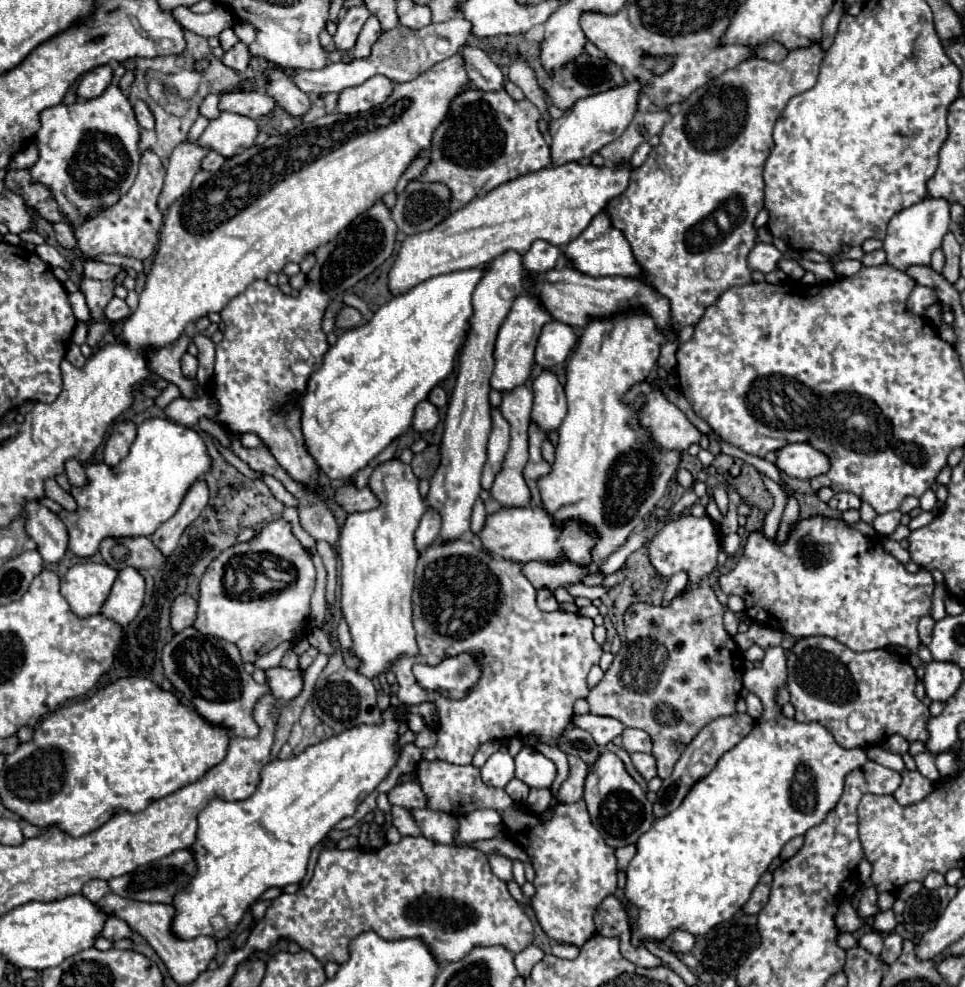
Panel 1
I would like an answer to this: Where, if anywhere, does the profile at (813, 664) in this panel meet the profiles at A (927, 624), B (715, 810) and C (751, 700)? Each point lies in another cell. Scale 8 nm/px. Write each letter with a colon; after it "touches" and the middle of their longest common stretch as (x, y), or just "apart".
A: apart
B: touches (830, 733)
C: apart

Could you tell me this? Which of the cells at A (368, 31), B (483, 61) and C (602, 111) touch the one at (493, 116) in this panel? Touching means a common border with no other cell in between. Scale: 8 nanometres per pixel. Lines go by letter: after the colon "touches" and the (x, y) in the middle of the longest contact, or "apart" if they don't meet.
A: apart
B: touches (484, 90)
C: touches (549, 150)

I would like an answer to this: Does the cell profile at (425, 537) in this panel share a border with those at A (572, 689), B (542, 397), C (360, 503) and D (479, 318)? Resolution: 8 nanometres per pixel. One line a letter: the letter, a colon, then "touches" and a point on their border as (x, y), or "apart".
A: touches (428, 547)
B: apart
C: apart
D: touches (439, 518)

